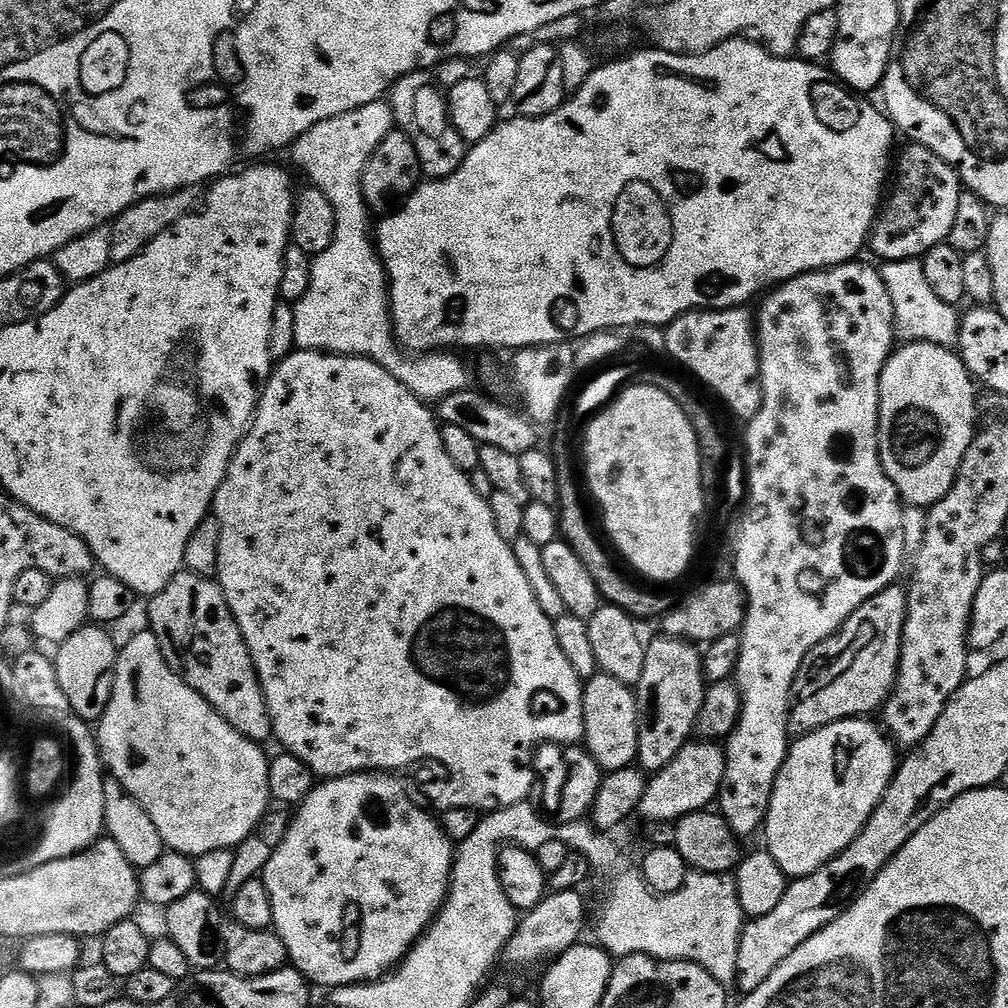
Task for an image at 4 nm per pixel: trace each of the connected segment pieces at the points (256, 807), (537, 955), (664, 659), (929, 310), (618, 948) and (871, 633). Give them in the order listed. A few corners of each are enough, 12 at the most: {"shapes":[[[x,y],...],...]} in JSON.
{"shapes":[[[119,649],[94,728],[171,851],[234,850],[269,753],[170,667]],[[549,891],[519,917],[503,963],[528,968],[581,943],[579,891]],[[697,645],[644,649],[636,760],[661,772],[689,743],[706,681]],[[922,259],[879,269],[897,341],[952,348],[961,313],[934,295]],[[620,872],[595,943],[691,960],[736,983],[746,923],[731,875],[658,896]],[[874,594],[802,662],[799,738],[883,709],[908,613]]]}

